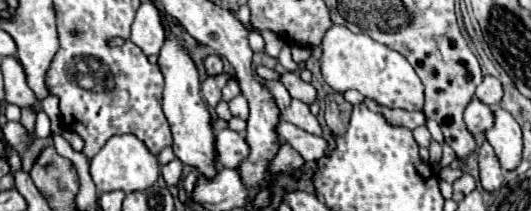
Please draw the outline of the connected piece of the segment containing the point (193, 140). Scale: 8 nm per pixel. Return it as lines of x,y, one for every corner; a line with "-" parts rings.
170,34
166,36
166,42
160,50
160,58
158,58
158,66
164,74
166,80
166,88
164,88
164,114
168,118
172,136
174,136
174,156
190,166
196,168
200,172
200,176
204,176
206,180
212,180
218,174
218,166
216,166
216,134
214,134
214,116
208,110
202,94
200,94
200,74
198,68
192,60
192,56
188,54
188,50
182,46
182,42

